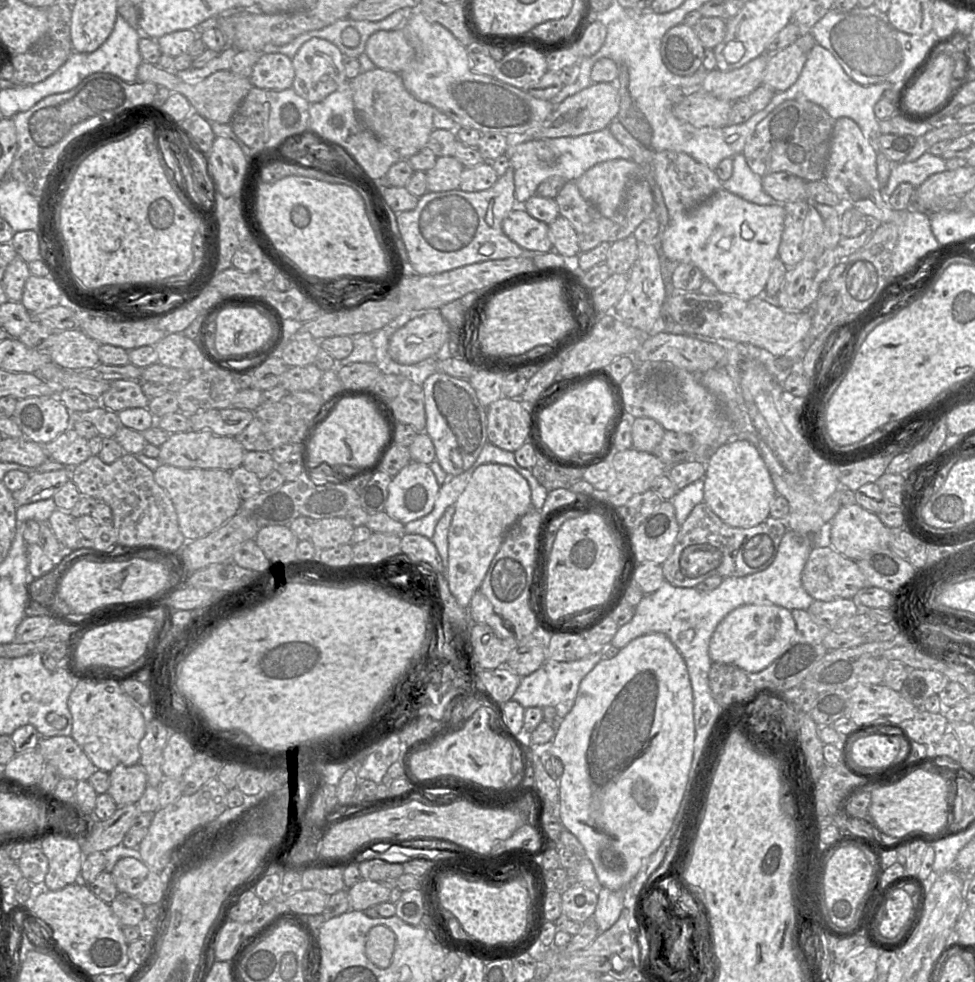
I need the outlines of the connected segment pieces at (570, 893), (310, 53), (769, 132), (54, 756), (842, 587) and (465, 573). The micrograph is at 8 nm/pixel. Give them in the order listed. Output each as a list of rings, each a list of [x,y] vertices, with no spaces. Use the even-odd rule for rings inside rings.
[[[583,886],[573,887],[561,894],[561,911],[569,919],[584,923],[593,917],[598,895]]]
[[[321,38],[306,41],[292,58],[292,65],[294,68],[292,88],[309,104],[322,101],[348,80],[343,65],[343,54],[336,45]]]
[[[787,100],[756,126],[744,146],[743,155],[750,169],[761,177],[787,172],[805,181],[824,180],[834,122],[824,108],[813,102]]]
[[[71,736],[41,738],[37,749],[46,763],[58,769],[62,778],[88,780],[99,770]]]
[[[813,546],[810,552],[810,555],[808,557],[808,560],[803,568],[802,575],[801,575],[801,581],[802,581],[802,586],[805,589],[805,591],[814,599],[814,600],[819,600],[819,601],[832,601],[834,599],[852,599],[857,592],[864,588],[864,587],[873,587],[873,586],[867,586],[867,579],[864,576],[864,574],[861,572],[859,569],[857,562],[849,559],[842,554],[838,553],[832,546]]]
[[[486,463],[474,471],[454,507],[448,531],[447,582],[459,605],[468,608],[506,532],[532,507],[531,490],[528,482],[514,468]]]

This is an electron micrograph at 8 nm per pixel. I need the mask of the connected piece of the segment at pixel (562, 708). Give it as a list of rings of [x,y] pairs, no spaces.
[[[597,652],[576,661],[546,660],[539,669],[521,677],[520,684],[516,689],[512,700],[518,702],[525,709],[528,707],[552,706],[557,715],[564,718],[572,709],[581,680],[602,660],[602,653]]]

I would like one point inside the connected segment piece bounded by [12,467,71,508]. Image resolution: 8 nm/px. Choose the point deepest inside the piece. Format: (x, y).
(40, 486)

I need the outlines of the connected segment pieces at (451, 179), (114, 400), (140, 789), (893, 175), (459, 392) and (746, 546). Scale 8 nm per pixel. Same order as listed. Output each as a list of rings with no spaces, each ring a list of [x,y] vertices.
[[[453,156],[438,157],[433,168],[426,172],[427,190],[444,192],[459,189],[464,166]]]
[[[135,380],[111,381],[100,402],[104,407],[117,413],[126,408],[146,408],[150,399],[142,391],[141,383],[142,381]]]
[[[139,763],[132,766],[118,764],[109,772],[109,776],[107,793],[117,806],[136,803],[147,787],[147,776]]]
[[[928,151],[912,162],[892,162],[892,169],[887,184],[882,188],[884,197],[888,198],[903,182],[918,188],[930,176],[947,170],[945,160]]]
[[[434,372],[422,384],[426,416],[425,433],[435,448],[435,460],[448,476],[469,469],[487,440],[486,408],[479,402],[468,380]]]
[[[705,502],[697,504],[681,525],[675,547],[664,561],[664,579],[675,587],[694,588],[711,576],[743,577],[766,569],[775,559],[781,539],[788,530],[786,522],[768,517],[752,528],[736,528],[724,523]]]

